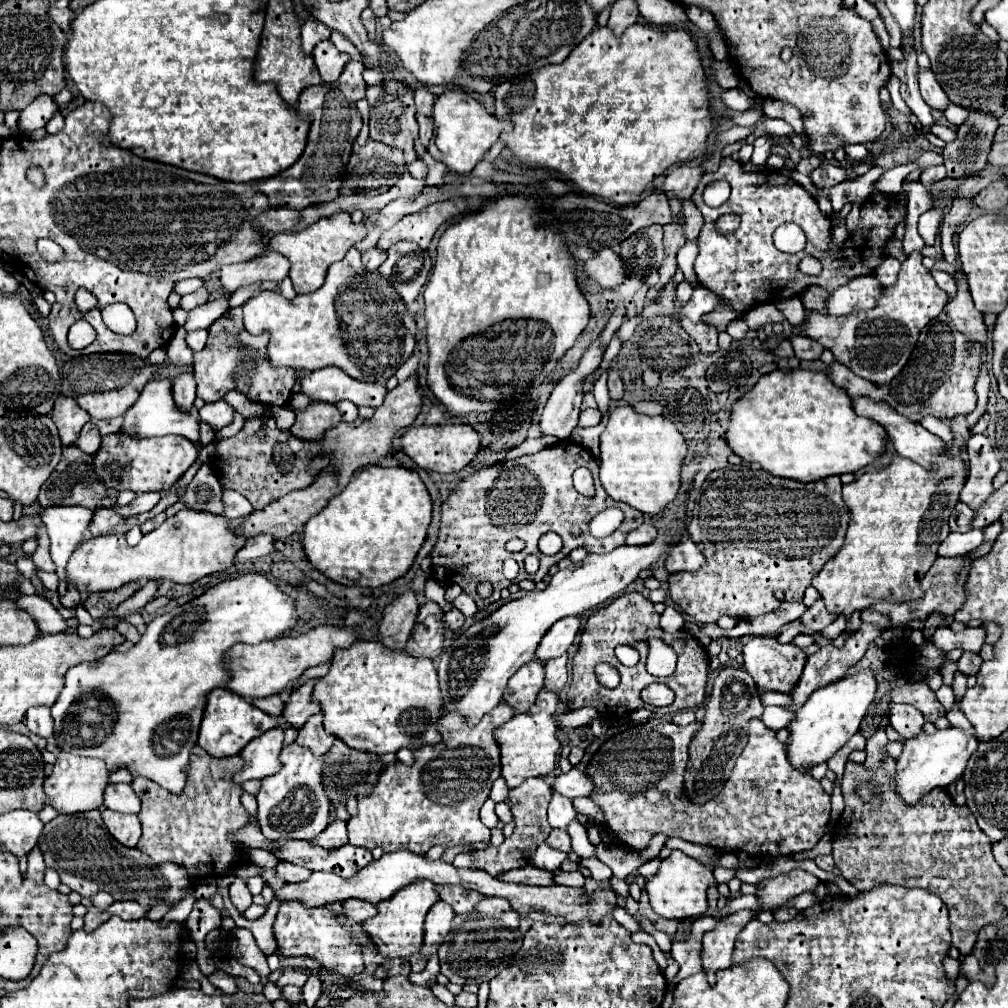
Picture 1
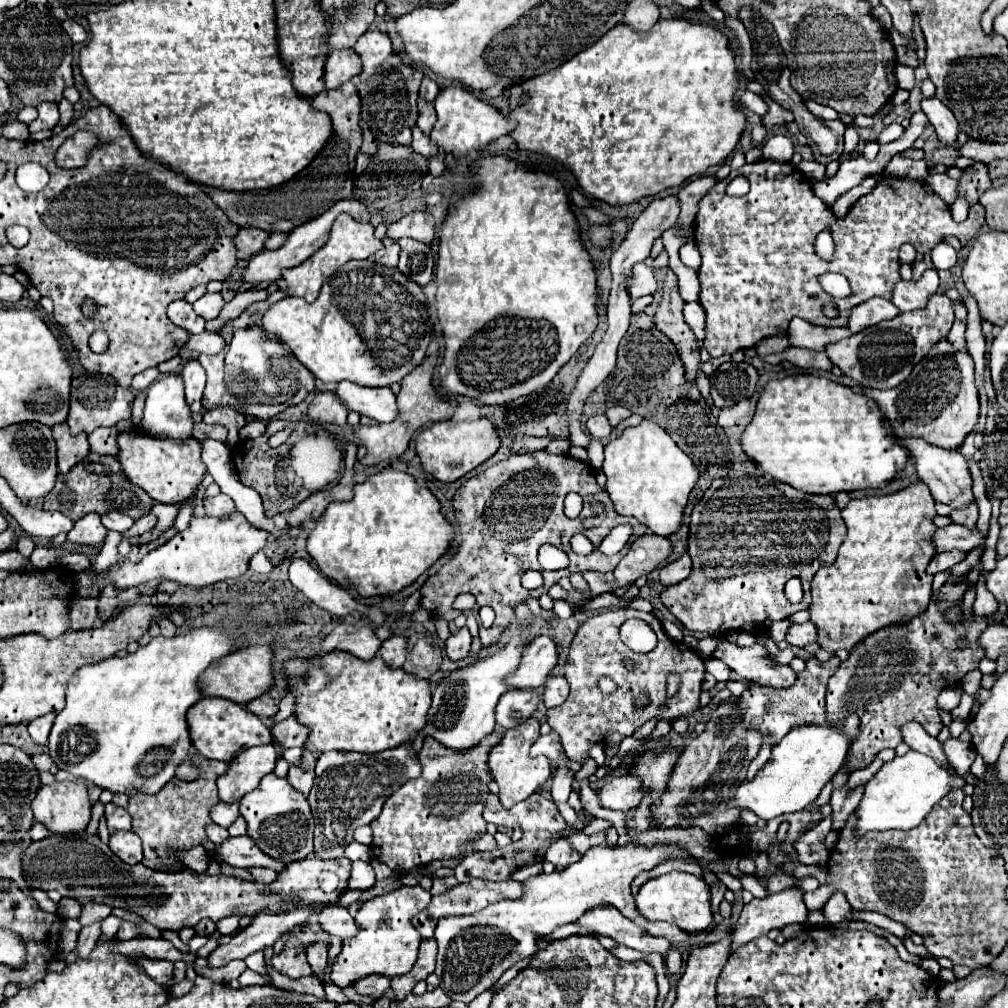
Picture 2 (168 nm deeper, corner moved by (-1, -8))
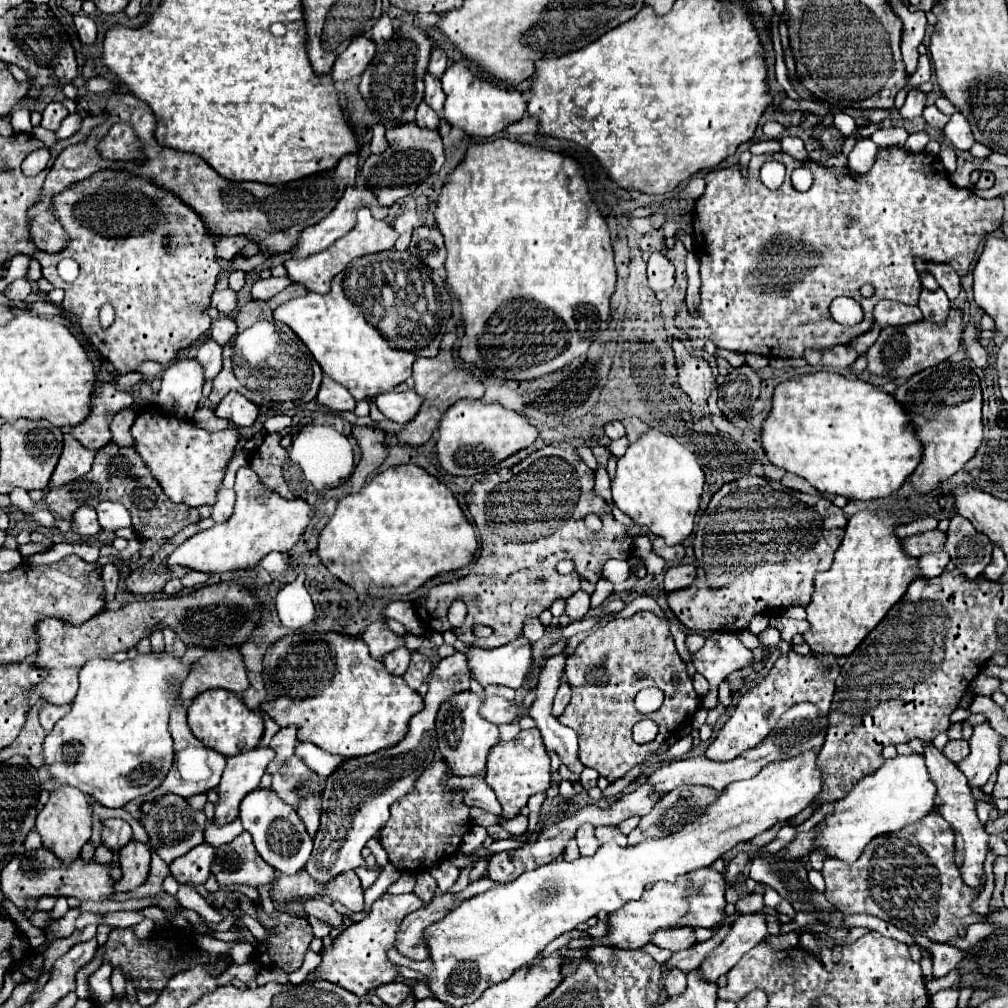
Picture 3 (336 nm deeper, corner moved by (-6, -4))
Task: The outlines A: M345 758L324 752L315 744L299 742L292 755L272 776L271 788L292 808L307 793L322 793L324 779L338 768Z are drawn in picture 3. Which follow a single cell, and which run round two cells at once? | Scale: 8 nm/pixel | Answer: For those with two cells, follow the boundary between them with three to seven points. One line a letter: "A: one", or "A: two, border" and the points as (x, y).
A: two, border (295, 755), (309, 768), (323, 780)

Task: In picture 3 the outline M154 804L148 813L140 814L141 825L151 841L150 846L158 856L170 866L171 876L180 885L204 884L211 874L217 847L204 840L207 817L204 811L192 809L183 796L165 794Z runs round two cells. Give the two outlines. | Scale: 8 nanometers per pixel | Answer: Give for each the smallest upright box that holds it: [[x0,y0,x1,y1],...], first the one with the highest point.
[[140,794,207,865],[170,842,217,885]]

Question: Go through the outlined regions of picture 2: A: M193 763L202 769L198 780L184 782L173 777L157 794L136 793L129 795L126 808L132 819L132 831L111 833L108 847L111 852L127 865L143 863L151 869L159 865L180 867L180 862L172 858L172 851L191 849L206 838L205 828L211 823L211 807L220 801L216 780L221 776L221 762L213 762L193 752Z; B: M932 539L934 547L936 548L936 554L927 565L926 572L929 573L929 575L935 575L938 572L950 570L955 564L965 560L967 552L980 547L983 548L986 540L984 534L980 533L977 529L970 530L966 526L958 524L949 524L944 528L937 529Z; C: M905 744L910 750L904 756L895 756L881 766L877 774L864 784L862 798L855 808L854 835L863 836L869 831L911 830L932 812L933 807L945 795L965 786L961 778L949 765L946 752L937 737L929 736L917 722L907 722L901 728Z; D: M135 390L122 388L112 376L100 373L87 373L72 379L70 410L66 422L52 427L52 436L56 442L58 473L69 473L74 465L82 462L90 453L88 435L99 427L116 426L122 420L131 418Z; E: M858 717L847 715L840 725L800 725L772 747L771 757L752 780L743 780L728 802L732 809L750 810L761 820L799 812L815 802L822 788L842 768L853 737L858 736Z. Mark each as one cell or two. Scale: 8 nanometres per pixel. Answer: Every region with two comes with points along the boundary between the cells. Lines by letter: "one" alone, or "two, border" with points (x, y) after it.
A: two, border (132, 830), (141, 842), (142, 862)
B: two, border (936, 553), (951, 549), (960, 549), (966, 553)
C: two, border (910, 750), (915, 749), (928, 754), (938, 763), (946, 765), (951, 770)
D: two, border (66, 422), (69, 430), (74, 435), (82, 432), (87, 435)
E: one

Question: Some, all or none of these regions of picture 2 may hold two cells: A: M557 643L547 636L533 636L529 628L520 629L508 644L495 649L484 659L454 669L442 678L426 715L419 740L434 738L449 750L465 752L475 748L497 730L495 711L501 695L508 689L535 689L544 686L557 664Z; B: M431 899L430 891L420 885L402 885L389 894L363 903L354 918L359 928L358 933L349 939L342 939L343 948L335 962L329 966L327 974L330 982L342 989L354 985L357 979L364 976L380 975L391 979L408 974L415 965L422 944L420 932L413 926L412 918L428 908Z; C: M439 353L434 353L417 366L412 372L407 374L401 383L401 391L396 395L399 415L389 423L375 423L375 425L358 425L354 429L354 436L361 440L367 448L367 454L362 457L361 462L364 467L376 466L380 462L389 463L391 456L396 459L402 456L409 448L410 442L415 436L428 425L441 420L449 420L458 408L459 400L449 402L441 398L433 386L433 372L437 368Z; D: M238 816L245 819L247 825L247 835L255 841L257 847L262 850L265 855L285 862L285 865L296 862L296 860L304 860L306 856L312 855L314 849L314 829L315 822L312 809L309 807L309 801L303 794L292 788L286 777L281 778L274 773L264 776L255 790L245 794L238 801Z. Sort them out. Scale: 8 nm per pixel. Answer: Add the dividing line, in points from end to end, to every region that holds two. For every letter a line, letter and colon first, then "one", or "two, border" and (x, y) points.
A: two, border (533, 636), (524, 646), (520, 654), (518, 666), (503, 681), (508, 688)
B: one
C: one
D: one

